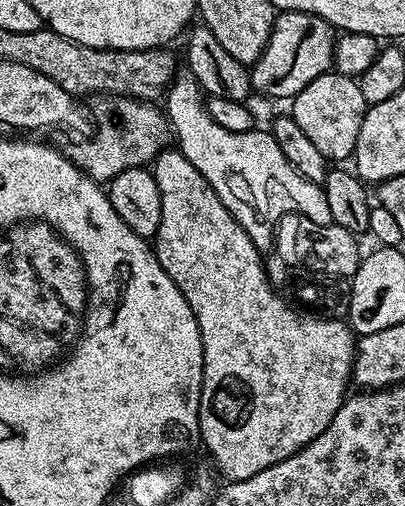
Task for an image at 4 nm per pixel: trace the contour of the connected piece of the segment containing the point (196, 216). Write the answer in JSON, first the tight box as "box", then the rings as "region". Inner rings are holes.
{"box":[151,150,357,481],"region":[[[165,150],[156,157],[154,165],[151,167],[151,174],[158,182],[158,194],[162,198],[162,222],[158,226],[154,237],[154,251],[162,270],[170,274],[174,286],[182,290],[182,298],[190,302],[190,310],[194,310],[194,318],[198,322],[198,330],[202,338],[202,354],[204,355],[204,377],[202,378],[202,394],[200,395],[200,435],[199,443],[204,443],[206,451],[212,455],[211,463],[215,471],[219,473],[225,481],[245,480],[286,458],[290,458],[298,450],[302,450],[318,434],[324,432],[330,422],[334,422],[334,414],[343,406],[350,389],[348,384],[352,380],[352,365],[356,363],[356,342],[357,337],[347,323],[340,320],[327,320],[325,316],[311,314],[312,316],[303,316],[302,313],[296,312],[292,316],[292,308],[275,292],[274,284],[268,279],[265,272],[265,261],[262,254],[254,246],[250,234],[233,216],[226,206],[222,206],[222,198],[214,194],[210,182],[194,170],[194,162],[186,158],[178,150]]]}

